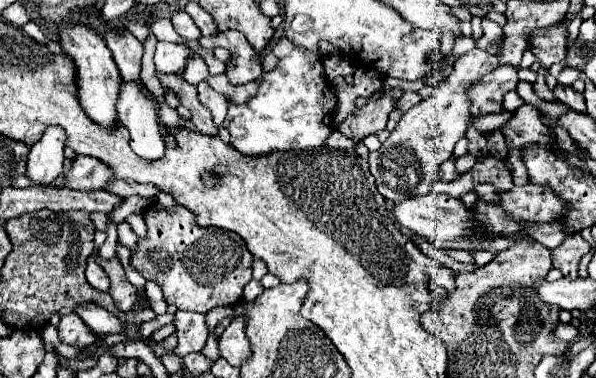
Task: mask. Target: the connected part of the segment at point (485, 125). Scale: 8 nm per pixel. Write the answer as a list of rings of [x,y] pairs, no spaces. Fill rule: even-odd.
[[[504,112],[504,114],[490,114],[490,116],[486,114],[486,116],[474,120],[474,128],[480,130],[480,132],[494,132],[494,130],[500,130],[500,126],[506,124],[510,116],[512,114],[508,114],[508,112]]]

